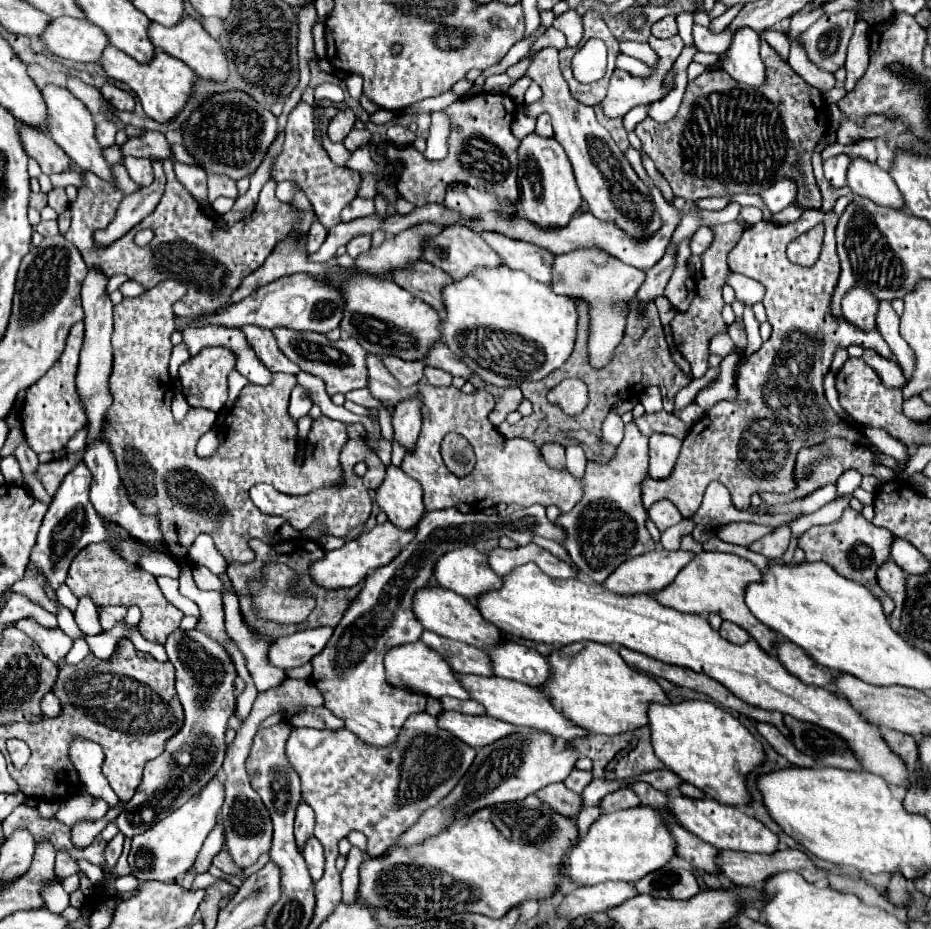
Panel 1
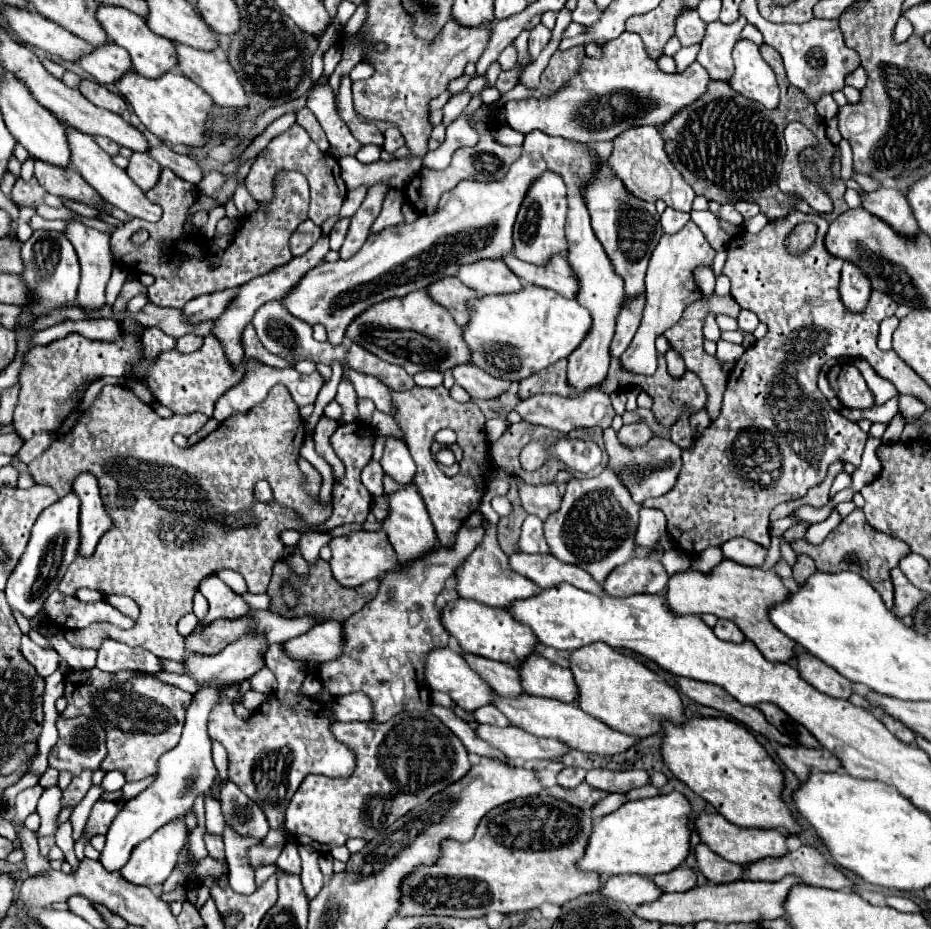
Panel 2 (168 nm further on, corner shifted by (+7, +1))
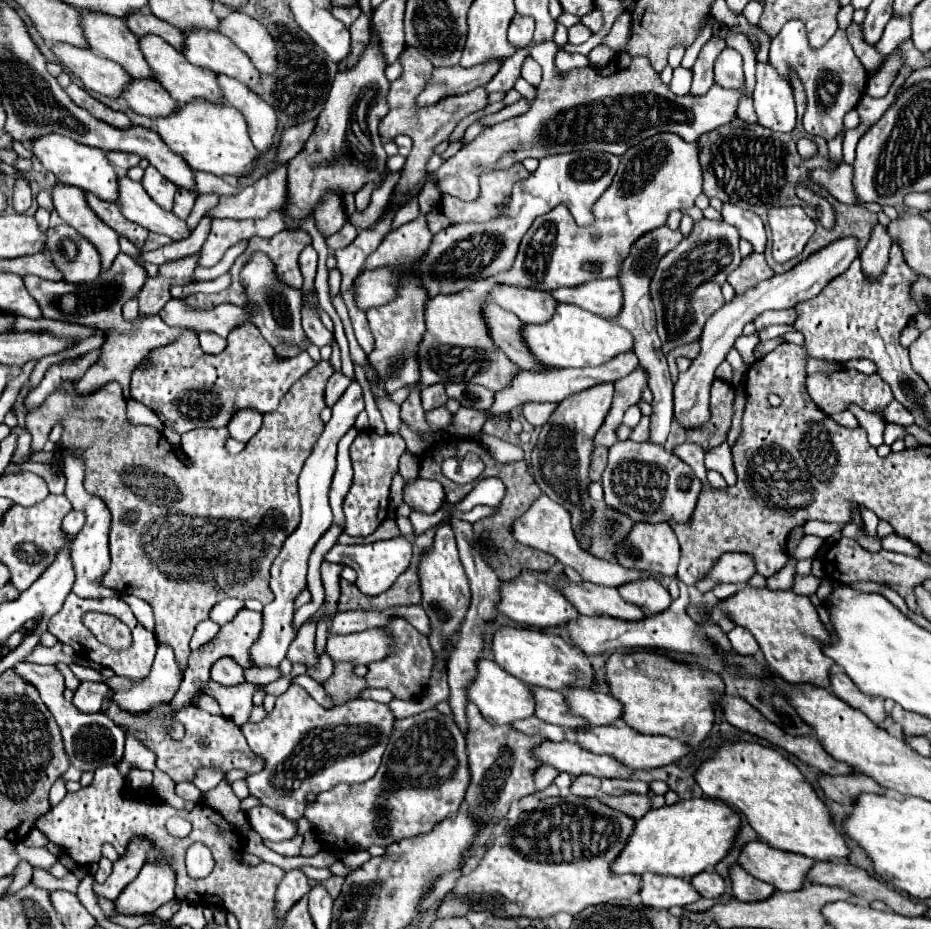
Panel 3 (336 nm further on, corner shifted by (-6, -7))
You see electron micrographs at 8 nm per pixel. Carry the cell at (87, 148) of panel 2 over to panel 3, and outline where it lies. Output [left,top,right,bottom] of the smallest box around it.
[118,176,190,240]

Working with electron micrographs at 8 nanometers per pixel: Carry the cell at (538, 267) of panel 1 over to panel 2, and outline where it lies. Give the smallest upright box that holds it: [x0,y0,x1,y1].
[503,252,577,298]

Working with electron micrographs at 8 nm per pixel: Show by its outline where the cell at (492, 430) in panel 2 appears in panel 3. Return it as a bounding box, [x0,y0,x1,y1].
[496,572,578,628]

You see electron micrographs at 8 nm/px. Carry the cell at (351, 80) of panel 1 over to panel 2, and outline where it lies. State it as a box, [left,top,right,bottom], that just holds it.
[349,62,375,82]

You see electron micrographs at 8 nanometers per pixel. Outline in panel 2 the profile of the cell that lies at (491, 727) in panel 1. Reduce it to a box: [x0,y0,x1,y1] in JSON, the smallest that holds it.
[475,724,569,766]

